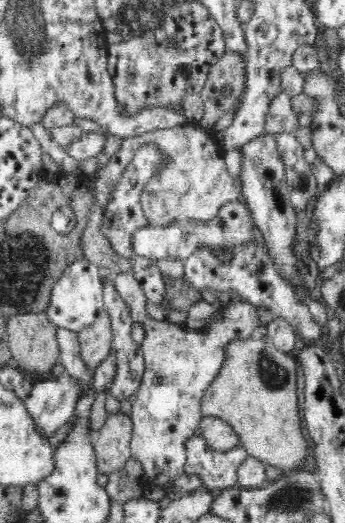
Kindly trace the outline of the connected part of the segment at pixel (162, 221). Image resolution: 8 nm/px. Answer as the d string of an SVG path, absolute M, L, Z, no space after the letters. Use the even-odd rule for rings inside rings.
M182 125L166 129L157 129L143 133L139 136L123 138L120 149L115 157L102 169L98 170L94 177L97 184L97 199L100 206L108 203L108 193L112 191L112 185L120 179L122 169L128 167L128 161L132 161L135 151L147 141L154 141L172 154L168 165L158 176L157 181L150 181L143 190L141 207L146 223L154 227L168 226L175 219L189 219L210 221L214 219L218 209L234 199L242 200L241 188L235 186L236 182L224 161L224 152L212 143L212 130L198 128L197 126Z

